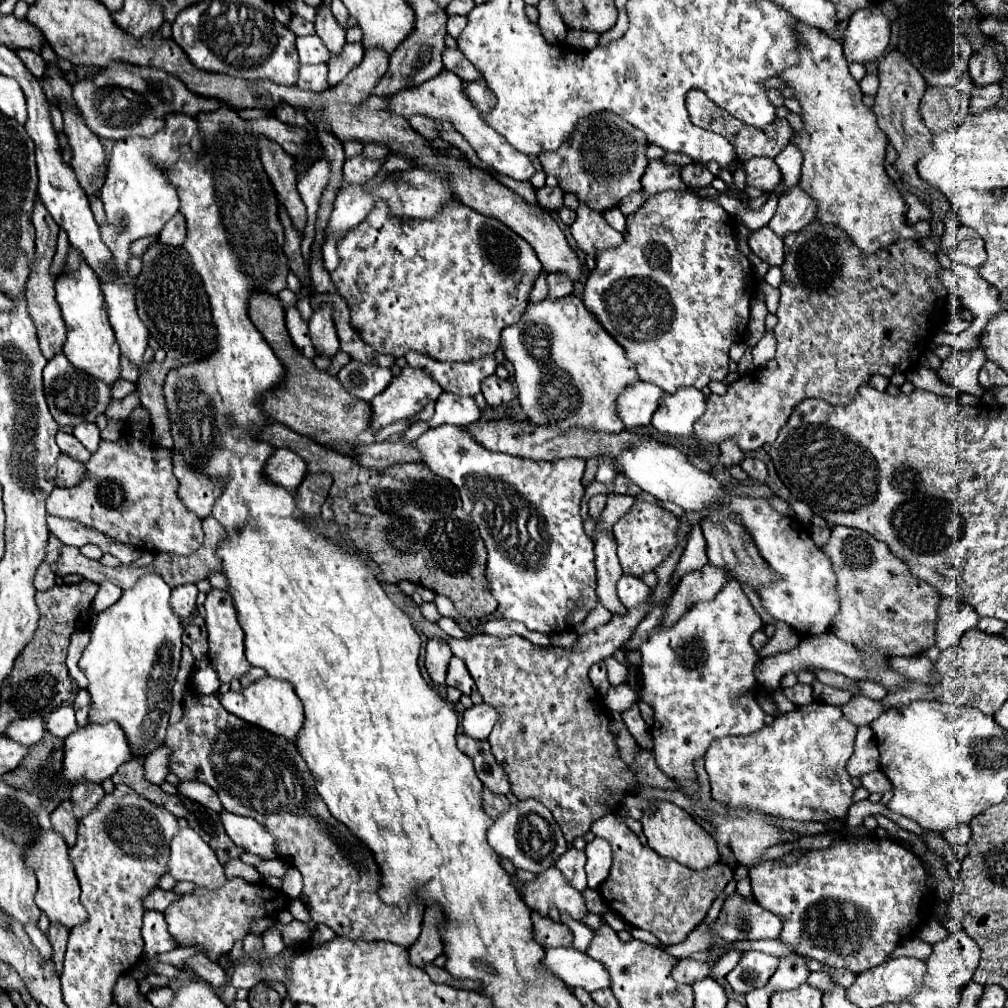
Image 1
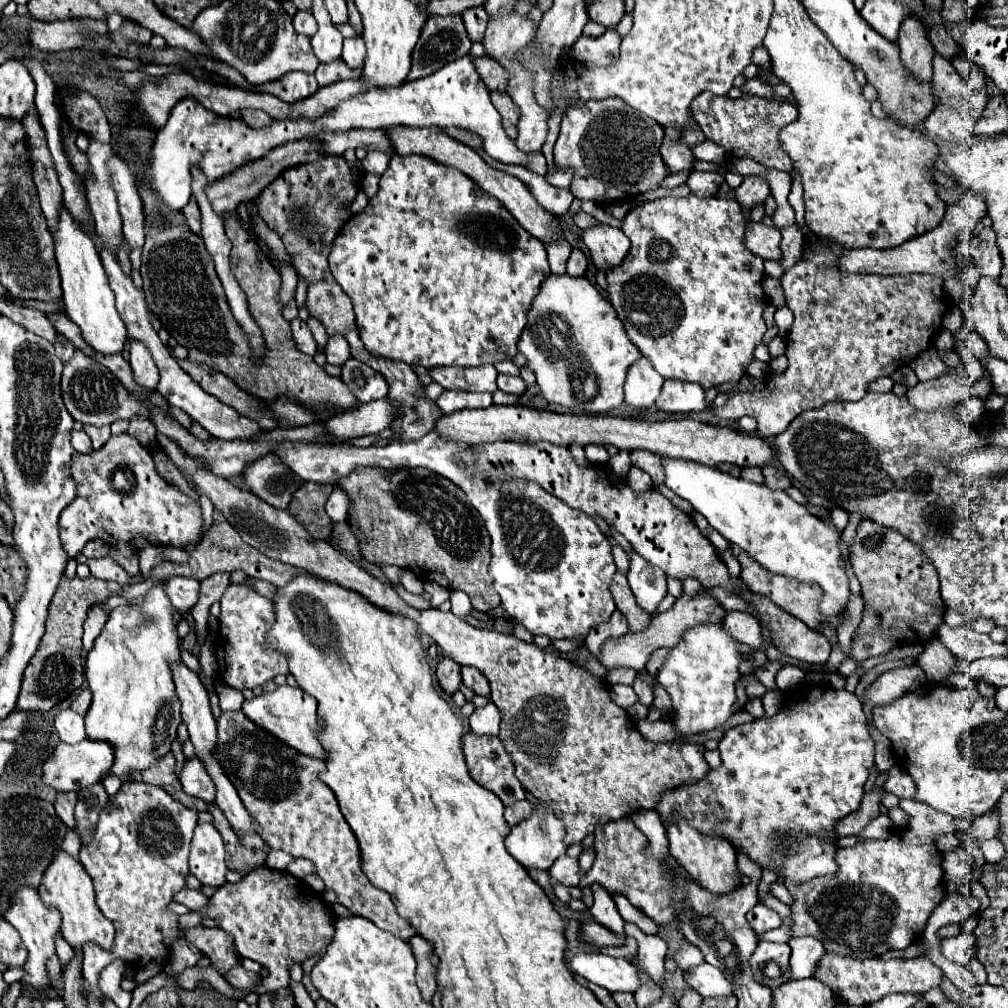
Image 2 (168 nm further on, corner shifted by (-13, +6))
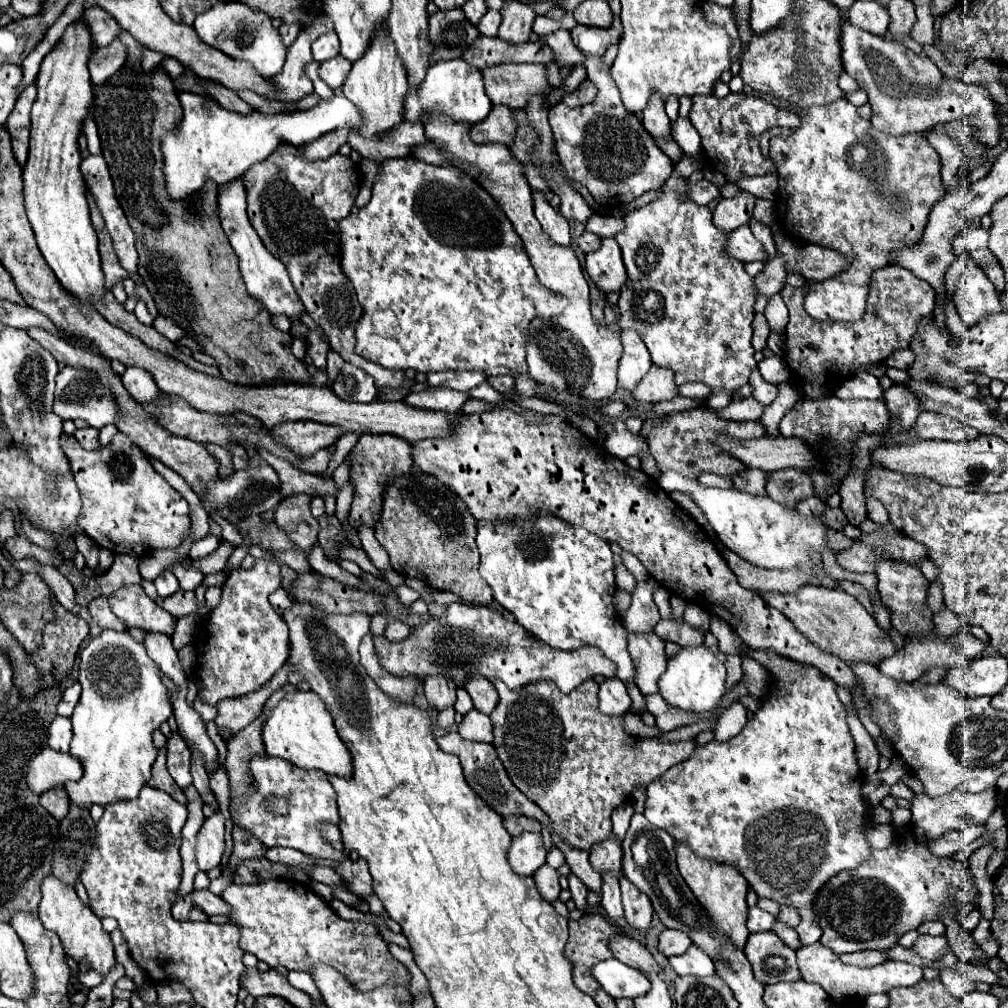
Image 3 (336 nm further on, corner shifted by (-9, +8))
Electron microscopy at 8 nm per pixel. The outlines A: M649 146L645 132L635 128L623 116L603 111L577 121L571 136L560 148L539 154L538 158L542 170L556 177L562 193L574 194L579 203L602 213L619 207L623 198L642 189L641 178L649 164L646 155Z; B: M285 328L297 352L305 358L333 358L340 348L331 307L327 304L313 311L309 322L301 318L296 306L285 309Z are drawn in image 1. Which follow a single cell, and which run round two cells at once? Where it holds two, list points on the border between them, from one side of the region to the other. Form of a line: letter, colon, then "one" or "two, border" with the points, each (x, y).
A: one
B: two, border (309, 322), (308, 335), (317, 355)

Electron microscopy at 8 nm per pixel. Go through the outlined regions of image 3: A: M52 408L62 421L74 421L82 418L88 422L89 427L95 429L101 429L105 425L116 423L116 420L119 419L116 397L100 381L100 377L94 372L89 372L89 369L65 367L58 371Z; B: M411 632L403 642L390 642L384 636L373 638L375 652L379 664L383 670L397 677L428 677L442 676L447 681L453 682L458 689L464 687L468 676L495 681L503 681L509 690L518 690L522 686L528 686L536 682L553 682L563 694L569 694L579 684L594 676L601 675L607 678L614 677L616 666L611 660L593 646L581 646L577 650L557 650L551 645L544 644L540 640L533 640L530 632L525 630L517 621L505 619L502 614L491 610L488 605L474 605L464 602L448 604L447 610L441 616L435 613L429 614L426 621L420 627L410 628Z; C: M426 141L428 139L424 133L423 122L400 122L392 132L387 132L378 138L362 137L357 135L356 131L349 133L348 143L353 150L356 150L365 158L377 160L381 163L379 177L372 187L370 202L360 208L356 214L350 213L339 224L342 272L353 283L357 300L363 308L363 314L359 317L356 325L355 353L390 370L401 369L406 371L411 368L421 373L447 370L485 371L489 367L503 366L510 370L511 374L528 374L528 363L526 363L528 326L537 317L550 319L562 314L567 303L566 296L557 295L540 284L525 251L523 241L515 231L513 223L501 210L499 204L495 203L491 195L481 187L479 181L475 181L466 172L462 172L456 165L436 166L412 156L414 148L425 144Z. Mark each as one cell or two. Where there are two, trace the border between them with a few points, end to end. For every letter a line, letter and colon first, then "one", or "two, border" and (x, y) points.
A: one
B: one
C: two, border (411, 155), (389, 157), (381, 163)

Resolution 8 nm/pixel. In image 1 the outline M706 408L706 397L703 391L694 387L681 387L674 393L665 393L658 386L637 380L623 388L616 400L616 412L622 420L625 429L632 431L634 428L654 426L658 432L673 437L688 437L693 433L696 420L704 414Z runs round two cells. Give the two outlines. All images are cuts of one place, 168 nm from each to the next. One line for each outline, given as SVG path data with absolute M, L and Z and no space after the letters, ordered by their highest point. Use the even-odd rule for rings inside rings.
M640 379L624 387L616 400L616 412L625 429L648 427L664 393L658 386Z
M681 387L674 393L664 393L651 424L658 432L673 437L688 437L696 420L704 414L706 397L694 387Z

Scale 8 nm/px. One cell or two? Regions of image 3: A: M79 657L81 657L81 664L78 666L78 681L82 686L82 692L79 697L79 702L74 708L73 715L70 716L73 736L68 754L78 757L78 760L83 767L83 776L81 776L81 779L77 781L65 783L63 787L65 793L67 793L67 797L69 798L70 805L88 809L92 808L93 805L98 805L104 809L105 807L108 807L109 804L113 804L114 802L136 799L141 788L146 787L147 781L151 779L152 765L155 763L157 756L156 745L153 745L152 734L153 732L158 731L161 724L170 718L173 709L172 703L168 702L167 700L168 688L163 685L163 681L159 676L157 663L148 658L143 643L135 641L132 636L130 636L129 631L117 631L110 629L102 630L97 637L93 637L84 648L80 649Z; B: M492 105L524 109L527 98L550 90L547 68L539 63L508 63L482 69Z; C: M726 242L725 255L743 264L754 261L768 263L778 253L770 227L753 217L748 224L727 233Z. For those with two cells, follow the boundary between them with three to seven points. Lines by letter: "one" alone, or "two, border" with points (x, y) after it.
A: one
B: one
C: two, border (748, 224), (748, 228), (761, 243), (767, 255), (765, 261)

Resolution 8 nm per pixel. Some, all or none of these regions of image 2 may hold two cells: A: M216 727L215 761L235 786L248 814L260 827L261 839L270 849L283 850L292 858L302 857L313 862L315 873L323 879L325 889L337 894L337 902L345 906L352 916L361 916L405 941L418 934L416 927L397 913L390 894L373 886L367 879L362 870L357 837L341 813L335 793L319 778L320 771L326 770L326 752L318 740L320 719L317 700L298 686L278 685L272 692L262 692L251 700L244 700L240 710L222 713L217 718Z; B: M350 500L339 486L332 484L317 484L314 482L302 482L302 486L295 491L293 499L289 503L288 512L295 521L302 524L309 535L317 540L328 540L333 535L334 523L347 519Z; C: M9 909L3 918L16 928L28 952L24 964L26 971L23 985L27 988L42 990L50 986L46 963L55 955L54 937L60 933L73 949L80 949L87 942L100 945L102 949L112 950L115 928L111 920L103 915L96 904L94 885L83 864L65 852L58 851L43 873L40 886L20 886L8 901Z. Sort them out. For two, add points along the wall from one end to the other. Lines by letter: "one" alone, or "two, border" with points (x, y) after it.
A: two, border (241, 709), (252, 721), (286, 744), (302, 753), (323, 760)
B: two, border (334, 487), (324, 505), (326, 513), (334, 522)
C: two, border (38, 888), (37, 893), (40, 898), (60, 914), (60, 932)

